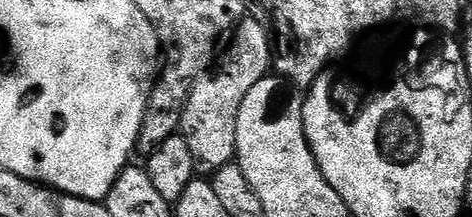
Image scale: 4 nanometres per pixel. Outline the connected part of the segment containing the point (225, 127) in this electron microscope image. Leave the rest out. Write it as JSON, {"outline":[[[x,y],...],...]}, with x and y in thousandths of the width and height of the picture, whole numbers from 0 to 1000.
{"outline":[[[534,74],[513,78],[483,180],[485,217],[466,235],[449,318],[426,373],[409,392],[396,498],[388,498],[379,613],[405,677],[419,770],[434,779],[436,765],[443,793],[464,783],[500,733],[506,498],[515,498],[523,424],[532,424],[532,406],[540,406],[540,387],[549,387],[549,369],[557,369],[572,336],[574,157],[553,115],[555,106]]]}

